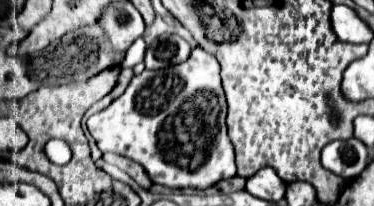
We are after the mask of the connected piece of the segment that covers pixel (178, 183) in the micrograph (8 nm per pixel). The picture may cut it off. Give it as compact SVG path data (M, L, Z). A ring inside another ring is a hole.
M195 46L191 56L181 64L161 70L143 70L139 76L133 76L127 90L105 110L93 114L87 120L87 126L101 152L115 152L139 162L153 182L169 188L209 188L219 180L233 178L237 174L235 152L227 136L225 116L227 102L219 78L219 62L213 54ZM177 82L183 82L179 92Z

